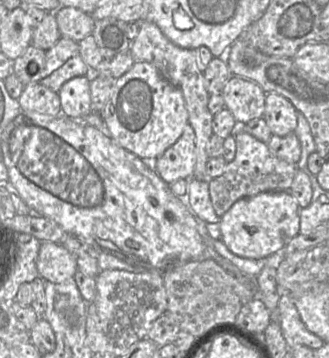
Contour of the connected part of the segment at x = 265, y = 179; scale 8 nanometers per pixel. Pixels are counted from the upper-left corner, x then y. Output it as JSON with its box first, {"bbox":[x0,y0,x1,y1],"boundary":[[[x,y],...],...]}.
{"bbox":[208,129,297,217],"boundary":[[[238,129],[232,136],[236,142],[234,159],[227,162],[222,175],[208,181],[210,199],[219,217],[223,216],[240,199],[263,192],[289,191],[297,171],[295,164],[279,159],[272,154],[266,143],[247,132]]]}

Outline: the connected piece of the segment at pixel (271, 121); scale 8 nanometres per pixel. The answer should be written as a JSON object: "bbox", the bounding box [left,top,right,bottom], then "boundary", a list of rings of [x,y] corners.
{"bbox":[262,93,298,136],"boundary":[[[266,93],[265,109],[262,116],[272,135],[285,136],[294,132],[298,111],[285,97],[277,93]]]}

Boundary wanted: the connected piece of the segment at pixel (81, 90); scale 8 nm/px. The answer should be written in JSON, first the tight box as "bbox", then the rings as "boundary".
{"bbox":[58,76,92,118],"boundary":[[[77,76],[66,83],[58,91],[62,115],[68,118],[78,118],[92,112],[90,96],[90,77]]]}

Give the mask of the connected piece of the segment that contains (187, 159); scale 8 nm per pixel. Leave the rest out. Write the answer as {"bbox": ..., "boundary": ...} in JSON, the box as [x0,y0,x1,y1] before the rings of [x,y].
{"bbox":[150,124,196,184],"boundary":[[[187,124],[179,139],[150,165],[168,184],[193,177],[196,165],[195,132]]]}

